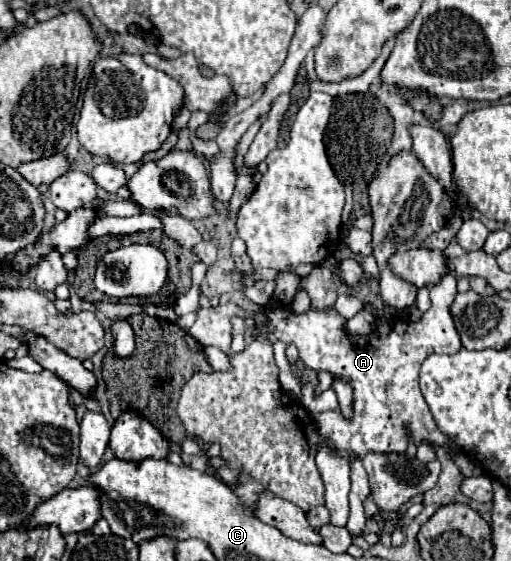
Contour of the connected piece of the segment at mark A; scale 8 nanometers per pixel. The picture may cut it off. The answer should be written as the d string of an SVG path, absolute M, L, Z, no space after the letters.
M447 273L443 281L431 291L431 309L423 313L419 321L399 319L391 323L389 333L379 335L375 329L367 335L357 335L347 329L347 319L341 317L333 307L321 311L311 307L305 313L293 313L289 305L279 305L275 309L259 309L251 313L241 305L227 301L215 307L201 307L197 311L197 321L189 329L203 347L217 347L230 354L233 341L231 317L251 317L255 321L255 337L267 339L271 343L283 341L293 343L299 349L301 361L315 373L331 373L333 377L349 383L353 387L353 417L345 419L341 411L323 411L311 415L315 429L325 443L319 445L315 463L323 477L327 497L325 505L331 509L331 523L345 525L349 517L349 465L351 457L363 459L367 453L405 453L409 445L409 435L413 435L415 445L427 441L431 447L447 449L451 439L437 427L431 411L419 391L419 367L431 353L457 353L463 345L453 323L451 303L455 301L457 287L455 277Z

